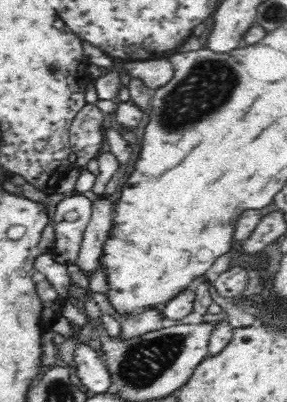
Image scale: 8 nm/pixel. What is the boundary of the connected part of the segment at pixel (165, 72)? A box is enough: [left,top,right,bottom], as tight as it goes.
[125,59,174,90]

